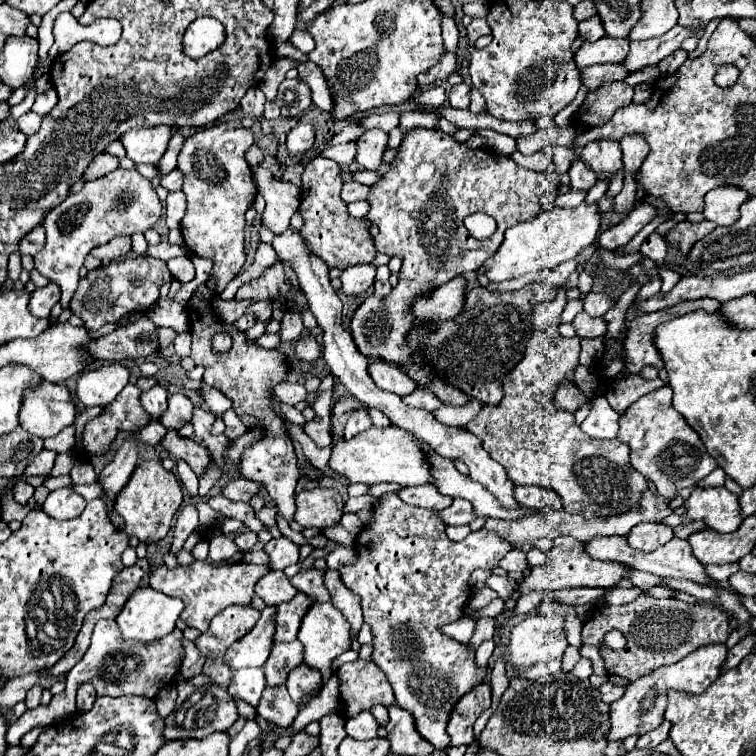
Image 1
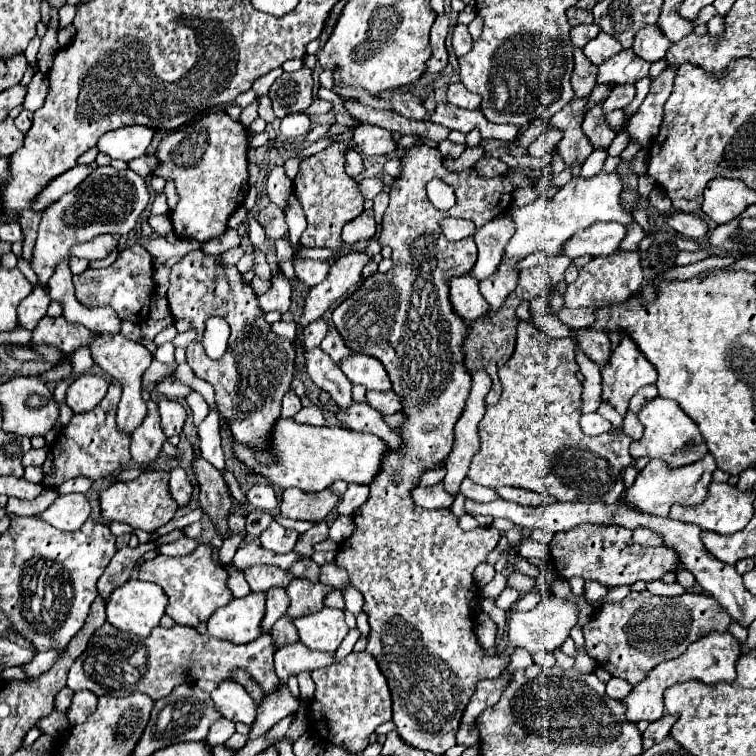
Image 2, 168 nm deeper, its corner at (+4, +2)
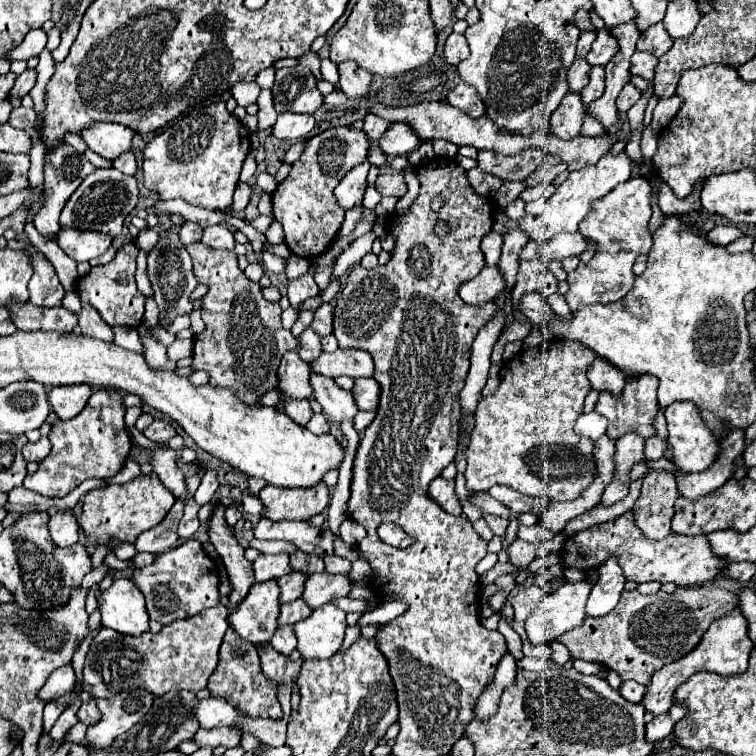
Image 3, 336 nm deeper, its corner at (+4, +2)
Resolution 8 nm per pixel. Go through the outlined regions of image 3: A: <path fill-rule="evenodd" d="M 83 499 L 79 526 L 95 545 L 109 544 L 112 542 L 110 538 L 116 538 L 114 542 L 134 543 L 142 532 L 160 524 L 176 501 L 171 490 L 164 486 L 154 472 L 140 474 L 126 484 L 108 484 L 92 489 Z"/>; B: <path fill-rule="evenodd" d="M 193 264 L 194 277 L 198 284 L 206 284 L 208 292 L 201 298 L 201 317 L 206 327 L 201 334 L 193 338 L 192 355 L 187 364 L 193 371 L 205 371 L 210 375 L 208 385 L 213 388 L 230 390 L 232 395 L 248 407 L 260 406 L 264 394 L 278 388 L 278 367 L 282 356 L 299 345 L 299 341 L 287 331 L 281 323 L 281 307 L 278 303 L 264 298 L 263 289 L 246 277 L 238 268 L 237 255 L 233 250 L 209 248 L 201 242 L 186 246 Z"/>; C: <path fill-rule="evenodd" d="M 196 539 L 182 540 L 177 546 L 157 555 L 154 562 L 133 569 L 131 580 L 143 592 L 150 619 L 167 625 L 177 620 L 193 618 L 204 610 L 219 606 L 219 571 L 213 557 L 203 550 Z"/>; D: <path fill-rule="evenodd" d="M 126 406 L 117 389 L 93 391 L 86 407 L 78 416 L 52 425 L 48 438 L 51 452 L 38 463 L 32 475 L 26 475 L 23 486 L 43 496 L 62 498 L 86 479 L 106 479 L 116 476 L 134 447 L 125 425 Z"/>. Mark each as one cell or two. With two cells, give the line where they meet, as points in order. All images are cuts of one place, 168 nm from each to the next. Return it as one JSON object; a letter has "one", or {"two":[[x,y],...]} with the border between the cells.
{"A":"one","B":"one","C":"one","D":"one"}

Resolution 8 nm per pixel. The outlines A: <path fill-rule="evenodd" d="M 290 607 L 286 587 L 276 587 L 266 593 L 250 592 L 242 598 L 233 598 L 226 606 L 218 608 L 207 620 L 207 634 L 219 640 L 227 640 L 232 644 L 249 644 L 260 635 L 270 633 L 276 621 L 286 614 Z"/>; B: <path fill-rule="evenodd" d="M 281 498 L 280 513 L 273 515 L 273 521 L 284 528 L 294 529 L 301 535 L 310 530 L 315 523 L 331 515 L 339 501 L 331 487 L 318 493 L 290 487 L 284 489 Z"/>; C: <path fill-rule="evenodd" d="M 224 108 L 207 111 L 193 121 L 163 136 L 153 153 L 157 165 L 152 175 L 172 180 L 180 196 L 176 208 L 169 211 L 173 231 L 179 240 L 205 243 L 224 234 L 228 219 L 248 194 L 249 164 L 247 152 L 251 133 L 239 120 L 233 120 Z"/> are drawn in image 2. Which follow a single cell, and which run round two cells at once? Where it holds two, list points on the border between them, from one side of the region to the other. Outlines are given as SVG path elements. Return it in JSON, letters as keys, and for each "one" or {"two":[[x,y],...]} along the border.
{"A":{"two":[[266,593],[265,611],[260,624],[263,633]]},"B":{"two":[[280,513],[285,517],[315,522]]},"C":"one"}

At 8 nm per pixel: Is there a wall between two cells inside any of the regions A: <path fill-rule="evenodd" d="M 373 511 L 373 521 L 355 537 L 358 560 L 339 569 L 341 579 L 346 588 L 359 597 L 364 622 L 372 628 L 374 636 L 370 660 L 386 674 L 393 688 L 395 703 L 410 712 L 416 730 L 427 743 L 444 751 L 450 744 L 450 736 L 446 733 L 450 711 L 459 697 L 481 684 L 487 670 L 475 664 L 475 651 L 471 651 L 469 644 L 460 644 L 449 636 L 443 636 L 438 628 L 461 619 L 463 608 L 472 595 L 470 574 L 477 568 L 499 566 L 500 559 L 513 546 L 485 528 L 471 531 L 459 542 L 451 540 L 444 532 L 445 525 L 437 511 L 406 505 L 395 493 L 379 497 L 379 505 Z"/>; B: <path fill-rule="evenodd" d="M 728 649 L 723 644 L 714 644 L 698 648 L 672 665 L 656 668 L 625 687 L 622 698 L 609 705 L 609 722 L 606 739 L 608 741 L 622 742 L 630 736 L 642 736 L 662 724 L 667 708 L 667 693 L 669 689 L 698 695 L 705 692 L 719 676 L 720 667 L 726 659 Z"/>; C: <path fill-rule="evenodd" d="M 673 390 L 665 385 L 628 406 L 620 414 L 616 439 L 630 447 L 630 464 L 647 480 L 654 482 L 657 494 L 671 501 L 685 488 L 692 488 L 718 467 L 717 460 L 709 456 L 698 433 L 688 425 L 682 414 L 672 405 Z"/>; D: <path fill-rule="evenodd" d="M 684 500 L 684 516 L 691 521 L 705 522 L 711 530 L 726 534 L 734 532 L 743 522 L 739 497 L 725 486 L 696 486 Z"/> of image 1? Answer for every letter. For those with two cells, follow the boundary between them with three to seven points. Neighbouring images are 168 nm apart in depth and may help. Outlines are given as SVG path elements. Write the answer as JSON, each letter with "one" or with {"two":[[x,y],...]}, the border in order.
{"A":"one","B":"one","C":"one","D":"one"}

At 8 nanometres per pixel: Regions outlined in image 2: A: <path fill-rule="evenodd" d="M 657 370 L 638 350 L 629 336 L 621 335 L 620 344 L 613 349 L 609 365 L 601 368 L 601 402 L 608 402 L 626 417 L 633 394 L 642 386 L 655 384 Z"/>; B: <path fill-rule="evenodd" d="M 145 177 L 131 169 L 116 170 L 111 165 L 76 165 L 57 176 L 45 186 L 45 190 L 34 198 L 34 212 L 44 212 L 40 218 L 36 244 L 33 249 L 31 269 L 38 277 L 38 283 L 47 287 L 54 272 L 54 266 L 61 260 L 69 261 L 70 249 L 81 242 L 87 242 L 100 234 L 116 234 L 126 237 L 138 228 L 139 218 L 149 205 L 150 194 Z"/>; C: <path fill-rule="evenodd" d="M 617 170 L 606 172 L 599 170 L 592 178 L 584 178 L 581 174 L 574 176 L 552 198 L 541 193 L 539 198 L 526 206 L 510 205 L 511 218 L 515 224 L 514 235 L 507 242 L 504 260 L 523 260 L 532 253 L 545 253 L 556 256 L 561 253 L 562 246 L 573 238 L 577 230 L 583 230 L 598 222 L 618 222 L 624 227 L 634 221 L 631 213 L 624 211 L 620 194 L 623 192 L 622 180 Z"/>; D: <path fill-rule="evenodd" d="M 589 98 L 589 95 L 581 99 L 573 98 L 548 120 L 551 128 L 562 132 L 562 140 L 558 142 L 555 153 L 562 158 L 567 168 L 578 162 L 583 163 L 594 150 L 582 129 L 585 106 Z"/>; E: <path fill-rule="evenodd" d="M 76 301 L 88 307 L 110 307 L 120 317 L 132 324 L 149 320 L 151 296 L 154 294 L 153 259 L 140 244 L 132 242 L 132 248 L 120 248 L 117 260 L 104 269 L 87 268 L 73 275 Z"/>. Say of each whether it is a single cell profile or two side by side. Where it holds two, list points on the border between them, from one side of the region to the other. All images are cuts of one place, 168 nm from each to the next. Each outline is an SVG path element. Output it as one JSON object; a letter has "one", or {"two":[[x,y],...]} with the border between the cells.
{"A":"one","B":{"two":[[99,166],[71,189],[43,211]]},"C":"one","D":"one","E":"one"}

